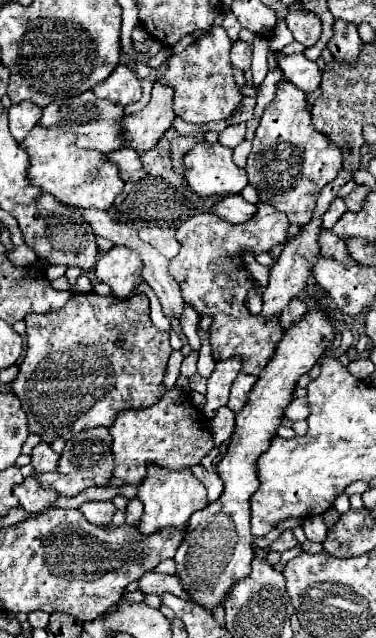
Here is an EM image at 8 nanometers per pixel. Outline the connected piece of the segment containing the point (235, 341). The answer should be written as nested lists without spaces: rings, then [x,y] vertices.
[[[260,202],[256,214],[244,224],[228,224],[226,220],[204,212],[192,216],[176,230],[176,238],[182,248],[180,254],[174,256],[170,262],[170,274],[180,284],[184,302],[192,304],[200,318],[212,318],[210,346],[214,360],[228,360],[232,356],[240,356],[240,374],[258,376],[274,354],[276,344],[284,336],[278,316],[270,316],[264,320],[264,316],[260,314],[250,314],[246,306],[248,294],[256,292],[258,286],[244,264],[244,252],[252,252],[254,256],[270,252],[274,246],[288,240],[288,226],[290,224],[284,212]]]

